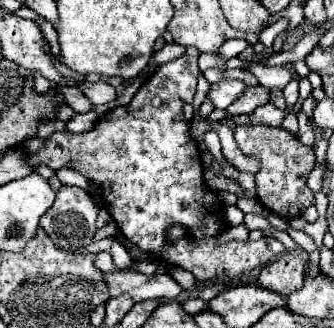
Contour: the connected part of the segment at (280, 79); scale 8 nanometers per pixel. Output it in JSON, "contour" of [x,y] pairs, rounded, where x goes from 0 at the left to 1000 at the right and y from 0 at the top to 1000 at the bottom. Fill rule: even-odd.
{"contour":[[[695,177],[677,189],[677,207],[731,207],[743,220],[754,220],[772,250],[784,262],[796,262],[802,274],[850,274],[850,262],[874,244],[874,226],[850,207],[850,201],[784,201],[766,189],[743,189],[743,183],[719,183],[719,177]],[[713,183],[713,189],[701,189]]]}

